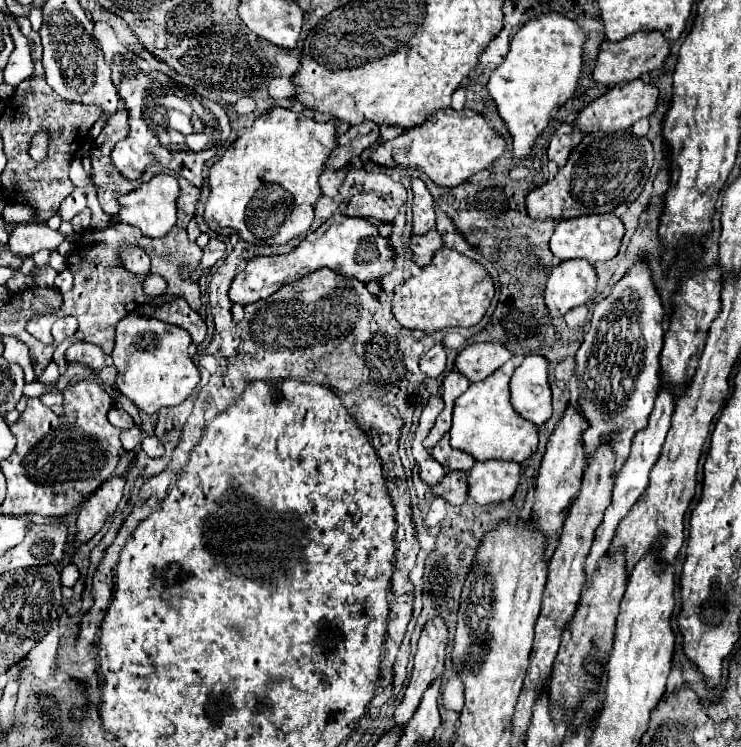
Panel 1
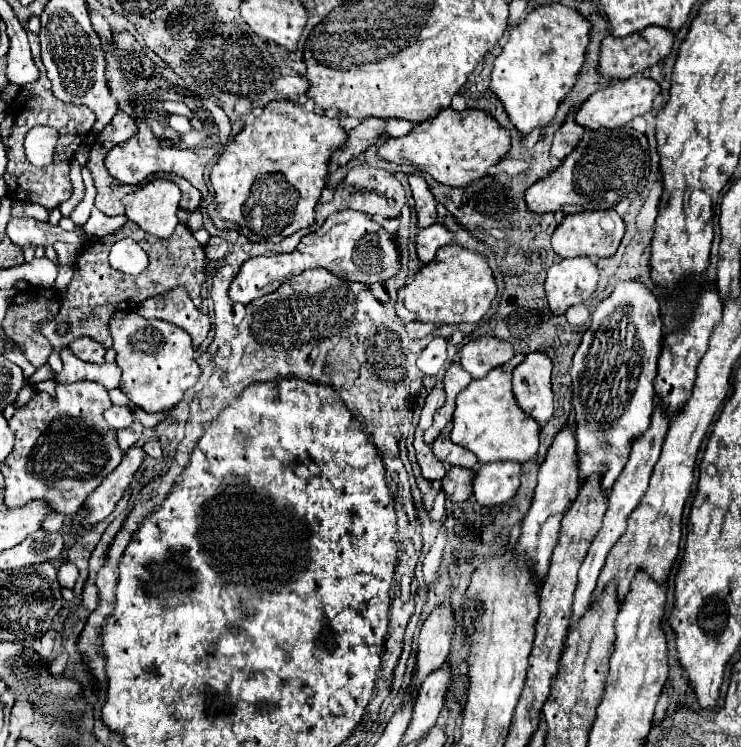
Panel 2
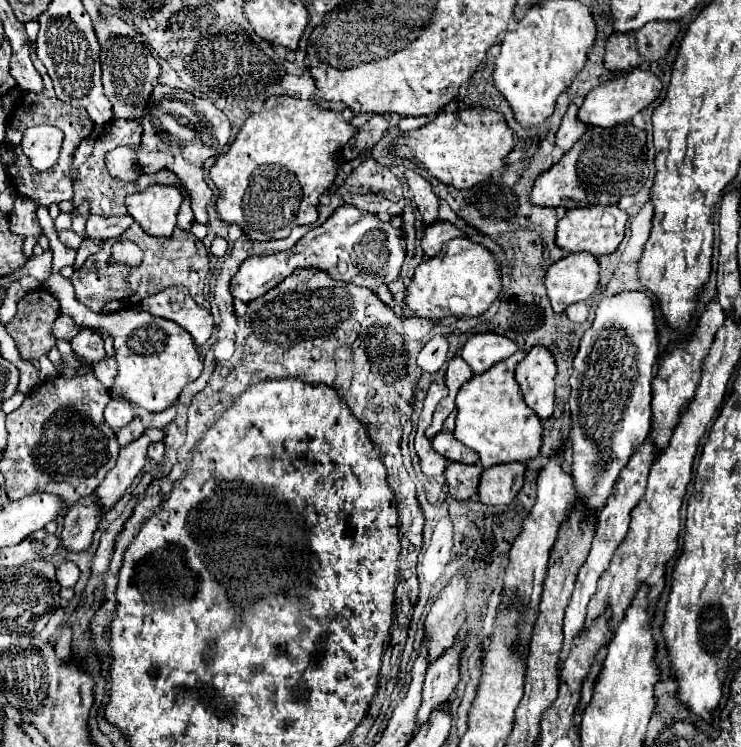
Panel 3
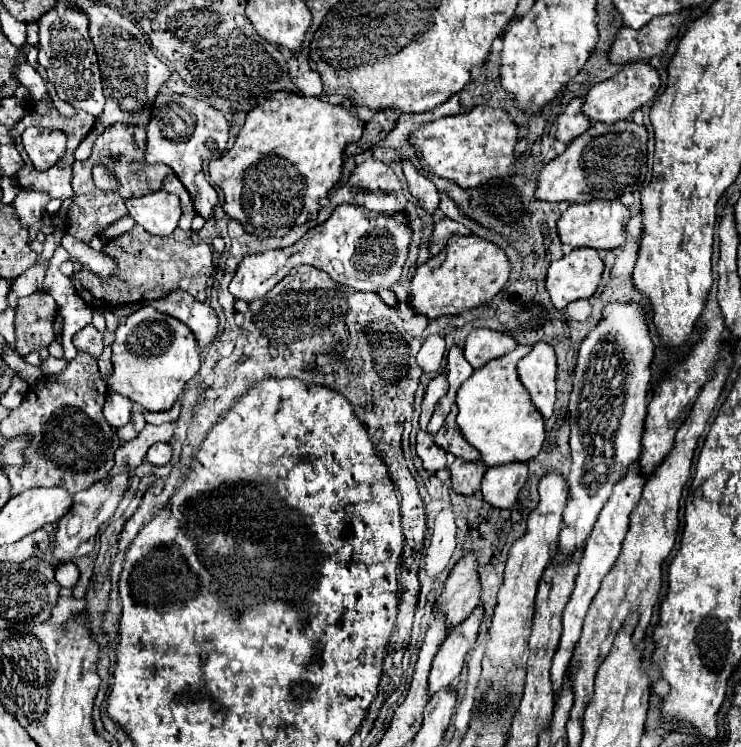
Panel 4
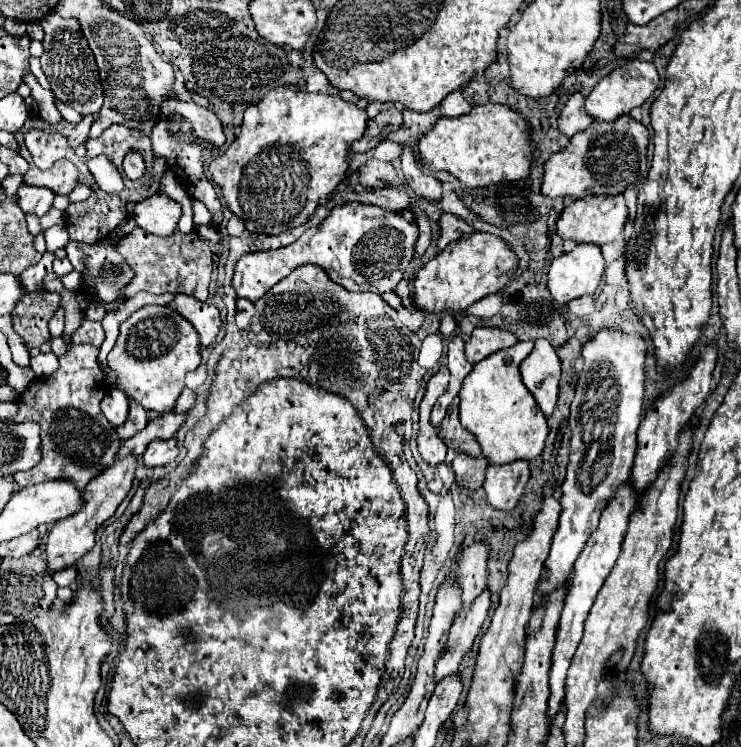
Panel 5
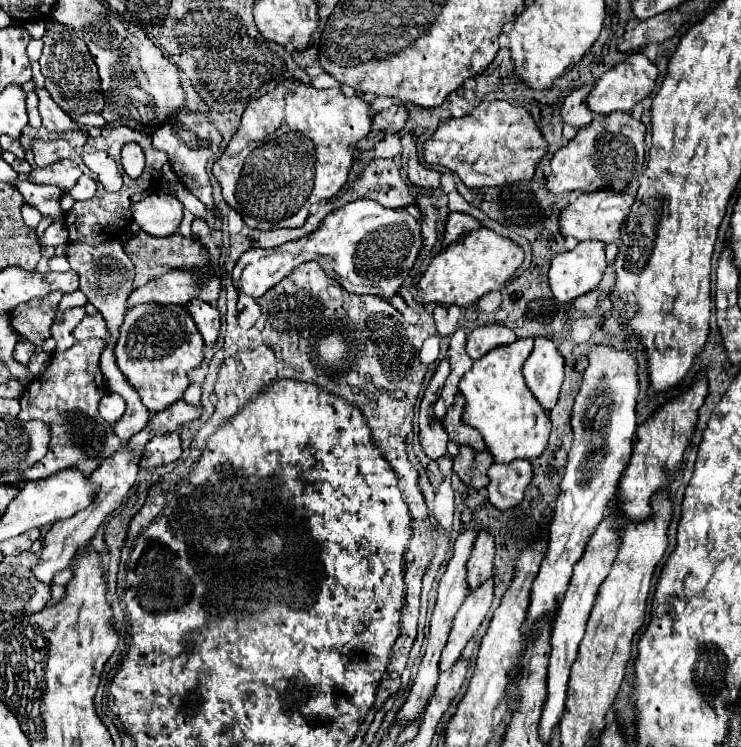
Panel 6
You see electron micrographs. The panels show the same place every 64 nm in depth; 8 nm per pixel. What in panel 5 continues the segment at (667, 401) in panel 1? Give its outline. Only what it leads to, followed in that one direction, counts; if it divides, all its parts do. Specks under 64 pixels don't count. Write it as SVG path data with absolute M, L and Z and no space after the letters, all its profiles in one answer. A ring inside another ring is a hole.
M628 484L620 486L616 490L616 496L608 502L606 510L602 512L602 518L600 518L600 524L598 528L592 532L592 536L588 538L580 558L576 560L574 564L574 570L572 570L572 576L570 576L570 586L568 586L568 592L566 592L566 598L564 598L564 608L562 608L562 616L560 616L560 622L558 622L558 630L556 630L556 646L554 646L554 652L552 652L552 668L550 668L550 700L548 700L548 710L546 710L546 716L548 716L548 722L554 720L554 716L560 712L562 708L562 702L564 702L564 680L566 680L566 672L570 668L570 662L572 662L572 656L582 640L582 632L584 632L584 620L596 600L596 594L598 590L602 588L604 580L608 578L618 554L620 554L620 544L622 544L622 538L626 534L626 526L628 526L628 518L634 510L634 504L636 504L636 494L632 492L632 488L628 488Z

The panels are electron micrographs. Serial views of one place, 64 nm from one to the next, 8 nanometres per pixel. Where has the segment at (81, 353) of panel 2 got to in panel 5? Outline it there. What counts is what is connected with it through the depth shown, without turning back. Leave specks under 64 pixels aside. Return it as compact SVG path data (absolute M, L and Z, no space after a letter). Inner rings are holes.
M84 320L80 328L72 334L72 344L92 344L100 346L104 342L104 328L98 320Z

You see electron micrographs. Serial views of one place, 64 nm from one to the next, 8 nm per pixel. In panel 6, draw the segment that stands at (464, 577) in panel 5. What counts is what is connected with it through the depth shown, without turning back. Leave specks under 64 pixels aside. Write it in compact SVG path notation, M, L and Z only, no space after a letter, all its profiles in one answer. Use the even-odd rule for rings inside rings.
M488 528L478 532L478 538L468 560L468 588L476 590L494 570L494 536Z

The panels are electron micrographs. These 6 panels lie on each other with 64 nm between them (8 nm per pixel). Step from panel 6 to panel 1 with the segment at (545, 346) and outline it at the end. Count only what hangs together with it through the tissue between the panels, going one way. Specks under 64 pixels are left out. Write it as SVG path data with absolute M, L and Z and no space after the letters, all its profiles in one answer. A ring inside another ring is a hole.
M526 356L514 370L510 394L516 412L536 426L542 426L552 416L548 360L542 356Z

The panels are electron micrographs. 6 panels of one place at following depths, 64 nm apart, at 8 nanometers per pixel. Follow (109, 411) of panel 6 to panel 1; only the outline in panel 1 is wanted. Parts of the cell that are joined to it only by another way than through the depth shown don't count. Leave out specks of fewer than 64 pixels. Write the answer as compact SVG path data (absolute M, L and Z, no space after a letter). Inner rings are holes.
M118 406L110 408L110 412L108 412L108 422L110 422L110 424L114 424L116 428L122 428L122 430L126 430L126 428L132 428L132 426L134 426L132 416L130 416L126 410L118 408Z

